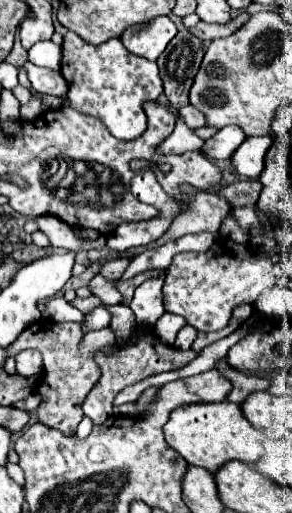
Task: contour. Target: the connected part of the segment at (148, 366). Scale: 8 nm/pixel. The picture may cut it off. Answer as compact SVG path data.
M135 331L135 337L125 343L125 345L119 345L119 349L111 355L111 357L105 357L101 353L97 353L97 363L101 365L101 379L99 383L91 389L91 393L87 395L85 403L83 403L83 411L85 411L85 417L89 417L93 421L93 425L103 425L111 415L113 415L113 399L115 395L127 387L127 385L135 385L151 375L157 375L157 373L163 373L163 371L173 371L173 369L181 369L185 367L189 361L193 361L199 353L189 349L189 351L181 351L177 347L169 347L165 343L159 341L159 337L151 331Z

